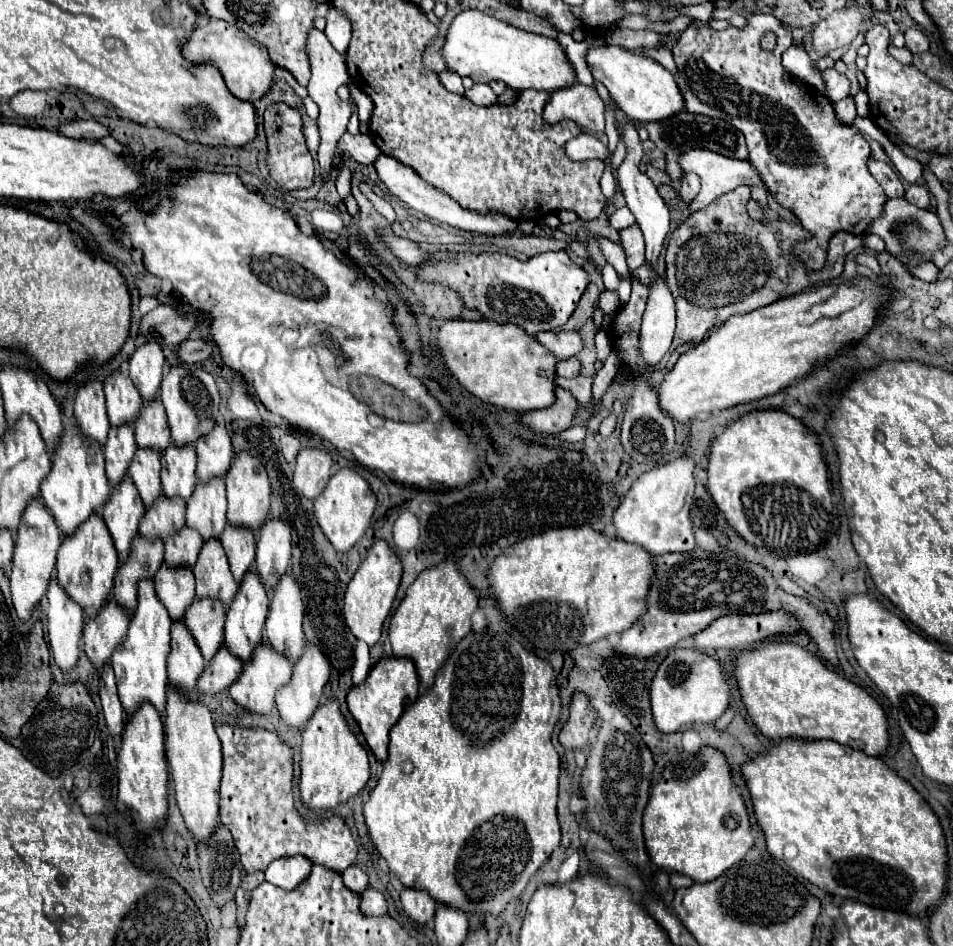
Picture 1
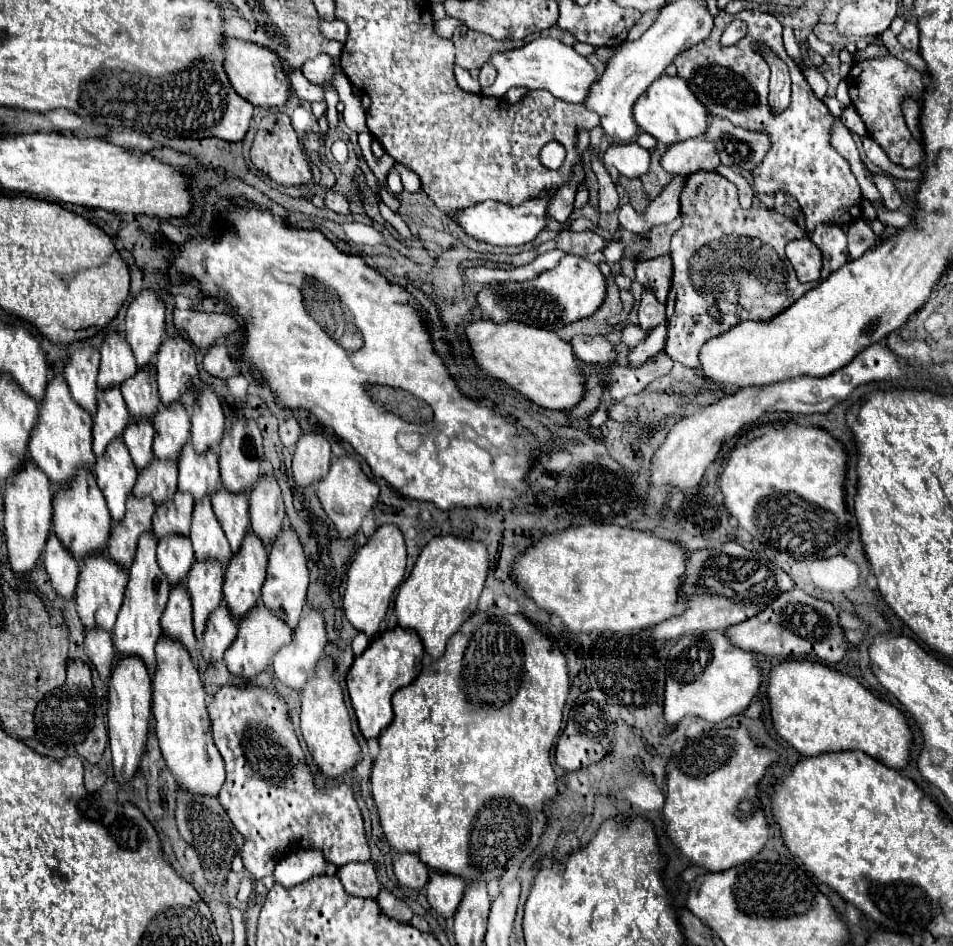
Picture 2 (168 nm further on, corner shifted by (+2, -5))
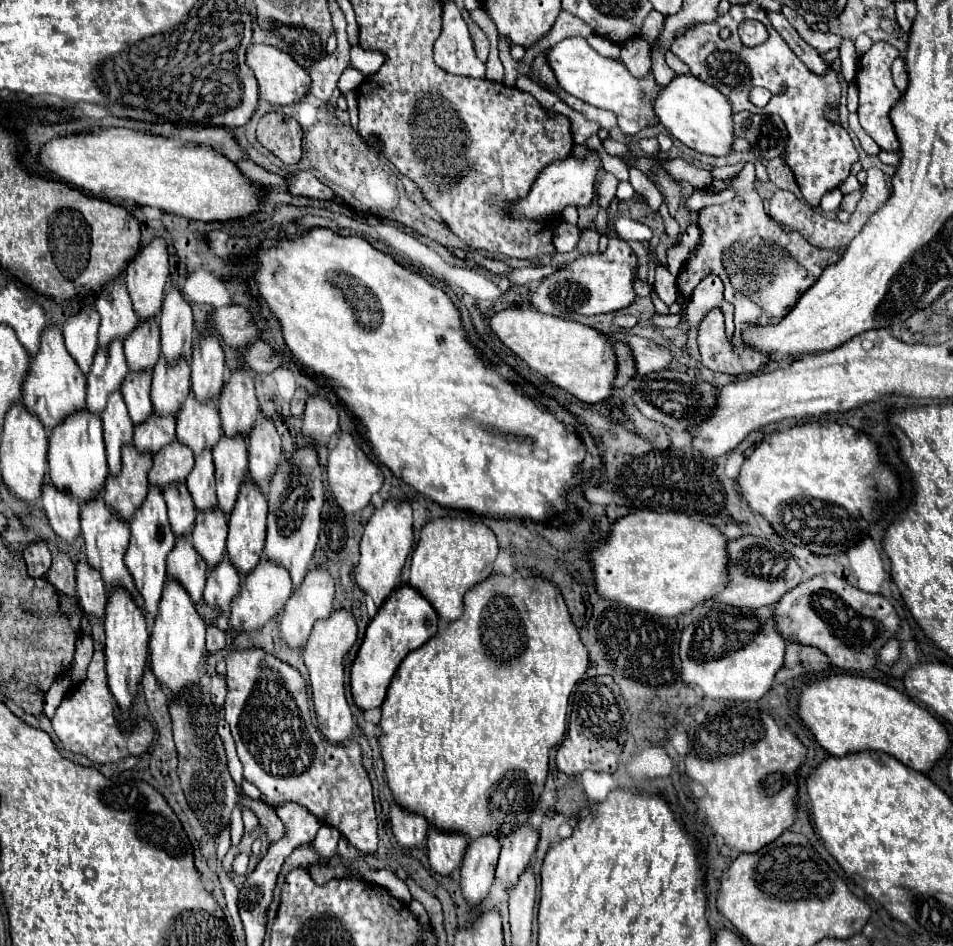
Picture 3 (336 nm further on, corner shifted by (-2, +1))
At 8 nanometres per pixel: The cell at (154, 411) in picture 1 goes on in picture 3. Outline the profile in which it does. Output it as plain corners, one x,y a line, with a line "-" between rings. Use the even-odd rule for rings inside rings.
150,321
150,325
138,325
134,329
134,337
124,345
128,369
134,373
152,371
160,357
160,327
158,321

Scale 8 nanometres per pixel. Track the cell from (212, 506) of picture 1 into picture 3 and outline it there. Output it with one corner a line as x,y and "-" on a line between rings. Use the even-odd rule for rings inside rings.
190,393
190,401
182,405
182,413
176,421
176,435
182,445
192,449
194,457
202,455
206,449
212,451
222,437
218,409
198,405
198,401
194,401
194,395

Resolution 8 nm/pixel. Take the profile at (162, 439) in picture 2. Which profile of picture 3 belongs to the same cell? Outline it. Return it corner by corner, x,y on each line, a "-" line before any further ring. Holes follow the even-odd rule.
160,357
158,369
154,369
152,373
154,415
176,419
188,395
190,395
190,367
174,365
174,369
170,369
166,361
162,361

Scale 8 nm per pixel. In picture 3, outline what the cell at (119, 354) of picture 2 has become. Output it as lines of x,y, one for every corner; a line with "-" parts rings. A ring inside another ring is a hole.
122,279
112,281
94,301
96,311
100,313
100,347
106,349
112,341
124,341
138,325
134,309
130,305
130,295

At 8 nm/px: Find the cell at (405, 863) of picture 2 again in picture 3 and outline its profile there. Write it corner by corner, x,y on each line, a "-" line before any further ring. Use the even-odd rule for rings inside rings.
390,801
390,821
392,821
392,833
400,847
424,849
428,837
428,825
426,821
422,821
422,817
410,817
410,813
402,813
402,809
398,809

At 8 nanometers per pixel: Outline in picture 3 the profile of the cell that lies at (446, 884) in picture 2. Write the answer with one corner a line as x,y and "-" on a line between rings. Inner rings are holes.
434,829
428,831
428,861
434,873
442,877
452,877
454,871
462,867
464,853
468,847
466,837
442,837
440,833
434,833

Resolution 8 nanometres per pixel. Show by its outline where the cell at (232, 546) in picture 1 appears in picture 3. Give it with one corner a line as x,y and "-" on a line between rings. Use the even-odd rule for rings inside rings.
222,435
222,441
218,441
218,449
214,449
214,465
216,465
216,495
218,495
218,505
224,511
226,517
232,515
232,509
236,507
240,487
246,481
248,475
248,449
246,441
226,441

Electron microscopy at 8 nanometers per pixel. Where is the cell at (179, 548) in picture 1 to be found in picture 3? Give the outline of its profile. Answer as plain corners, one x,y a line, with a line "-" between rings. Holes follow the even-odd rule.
170,445
162,457
154,457
154,467
150,471
150,485
158,489
166,489
168,485
180,485
186,483
190,471
194,467
194,457
184,445

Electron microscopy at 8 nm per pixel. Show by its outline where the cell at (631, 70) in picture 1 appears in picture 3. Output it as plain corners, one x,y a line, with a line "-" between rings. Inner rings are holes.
676,75
654,99
654,113
658,123
680,143
706,155
728,155
730,145
736,139
732,131
732,109
730,103
718,89
706,85
694,75

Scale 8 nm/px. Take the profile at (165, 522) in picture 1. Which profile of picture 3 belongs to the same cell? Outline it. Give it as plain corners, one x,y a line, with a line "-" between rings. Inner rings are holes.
150,417
146,425
134,429
134,447
140,453
150,453
154,457
156,453
164,451
168,445
174,443
176,439
174,429
176,429
176,421
170,421
170,417
166,417
166,421
158,421
156,417

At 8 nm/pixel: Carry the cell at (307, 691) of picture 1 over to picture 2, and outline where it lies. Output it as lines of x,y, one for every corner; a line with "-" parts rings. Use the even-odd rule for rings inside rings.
308,607
292,633
290,645
282,647
274,655
274,673
288,687
304,687
304,683
314,675
318,659
324,655
326,645
326,625
322,611

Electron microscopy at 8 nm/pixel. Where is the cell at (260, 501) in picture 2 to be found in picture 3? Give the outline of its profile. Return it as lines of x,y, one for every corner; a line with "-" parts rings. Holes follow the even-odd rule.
260,417
254,437
248,441
248,477
262,491
266,491
268,483
272,481
280,465
280,455
280,437
274,423
266,417

